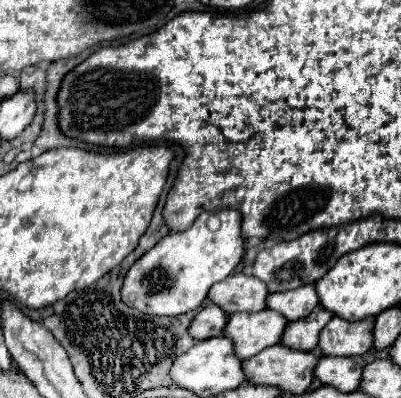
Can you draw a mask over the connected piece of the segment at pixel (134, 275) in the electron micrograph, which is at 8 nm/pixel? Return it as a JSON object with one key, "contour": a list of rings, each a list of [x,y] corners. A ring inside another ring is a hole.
{"contour":[[[238,210],[202,212],[190,228],[160,238],[158,244],[128,270],[122,286],[124,302],[152,316],[180,316],[200,308],[210,286],[230,276],[244,258],[246,240],[242,238],[240,224],[242,214]]]}

